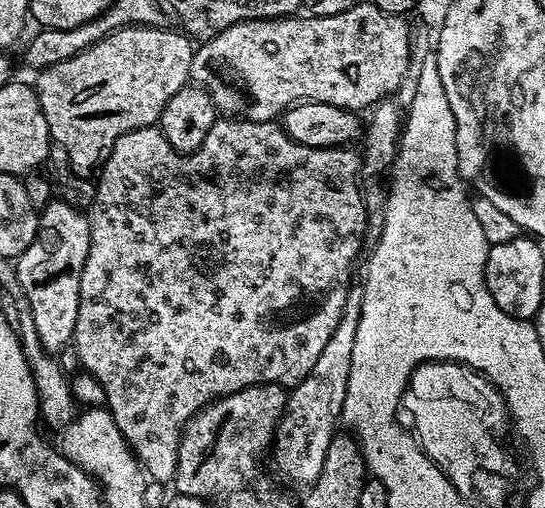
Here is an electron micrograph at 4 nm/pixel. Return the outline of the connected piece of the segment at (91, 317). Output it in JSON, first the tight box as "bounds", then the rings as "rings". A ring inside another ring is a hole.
{"bounds":[73,116,367,483],"rings":[[[246,116],[216,117],[209,136],[191,154],[177,153],[158,125],[125,132],[113,144],[98,171],[99,182],[94,183],[94,198],[89,207],[91,239],[89,256],[85,256],[85,268],[81,272],[73,351],[83,365],[80,367],[101,384],[107,397],[106,409],[110,410],[121,436],[152,483],[174,483],[179,439],[194,414],[246,386],[272,382],[294,388],[309,376],[313,364],[317,364],[317,358],[341,320],[346,294],[353,286],[351,269],[359,249],[365,246],[367,212],[359,184],[360,163],[360,155],[356,151],[354,154],[351,148],[306,146],[293,141],[282,125],[274,121],[250,122]]]}

